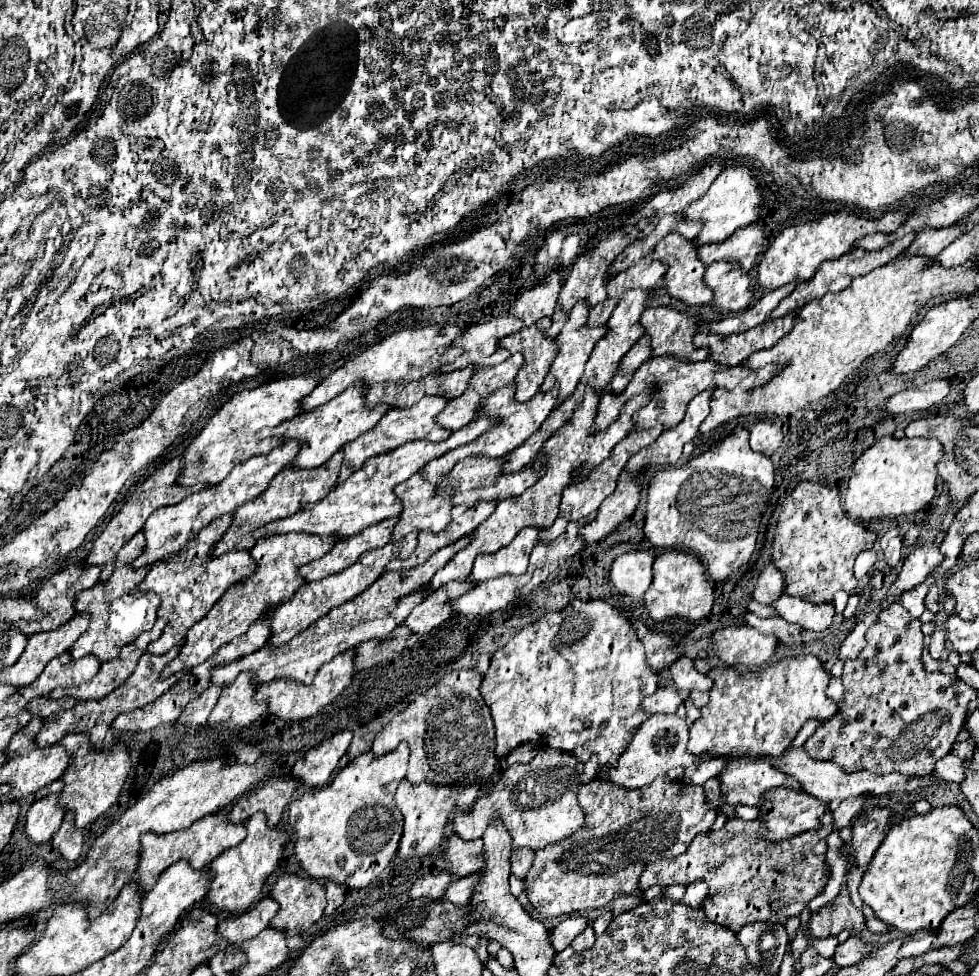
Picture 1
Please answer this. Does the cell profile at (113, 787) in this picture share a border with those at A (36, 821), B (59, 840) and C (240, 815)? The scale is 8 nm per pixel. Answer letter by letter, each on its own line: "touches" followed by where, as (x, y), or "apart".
A: touches (59, 805)
B: touches (74, 819)
C: apart

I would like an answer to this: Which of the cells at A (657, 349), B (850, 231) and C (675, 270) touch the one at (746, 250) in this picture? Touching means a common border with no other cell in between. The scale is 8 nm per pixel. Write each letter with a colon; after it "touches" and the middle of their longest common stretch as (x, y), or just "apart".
A: apart
B: touches (759, 258)
C: touches (699, 258)

